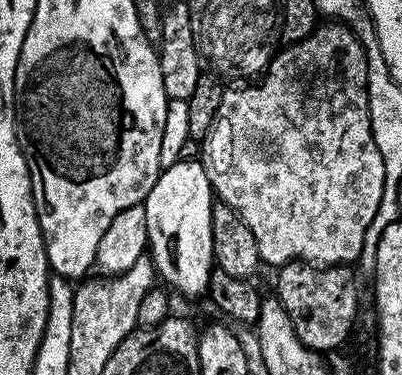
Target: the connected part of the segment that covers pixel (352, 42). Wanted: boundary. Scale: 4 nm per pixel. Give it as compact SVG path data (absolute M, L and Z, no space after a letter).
M344 23L318 24L313 33L307 35L302 41L297 41L294 45L285 45L280 51L274 53L269 68L265 70L260 80L253 84L257 83L258 85L253 85L250 89L226 88L222 92L217 118L203 142L203 164L216 200L234 209L243 219L243 223L251 227L251 235L255 235L260 258L265 253L297 253L300 257L305 253L353 253L360 258L367 227L371 227L371 219L375 219L379 211L385 186L385 164L383 155L375 143L369 113L367 55L360 39Z

